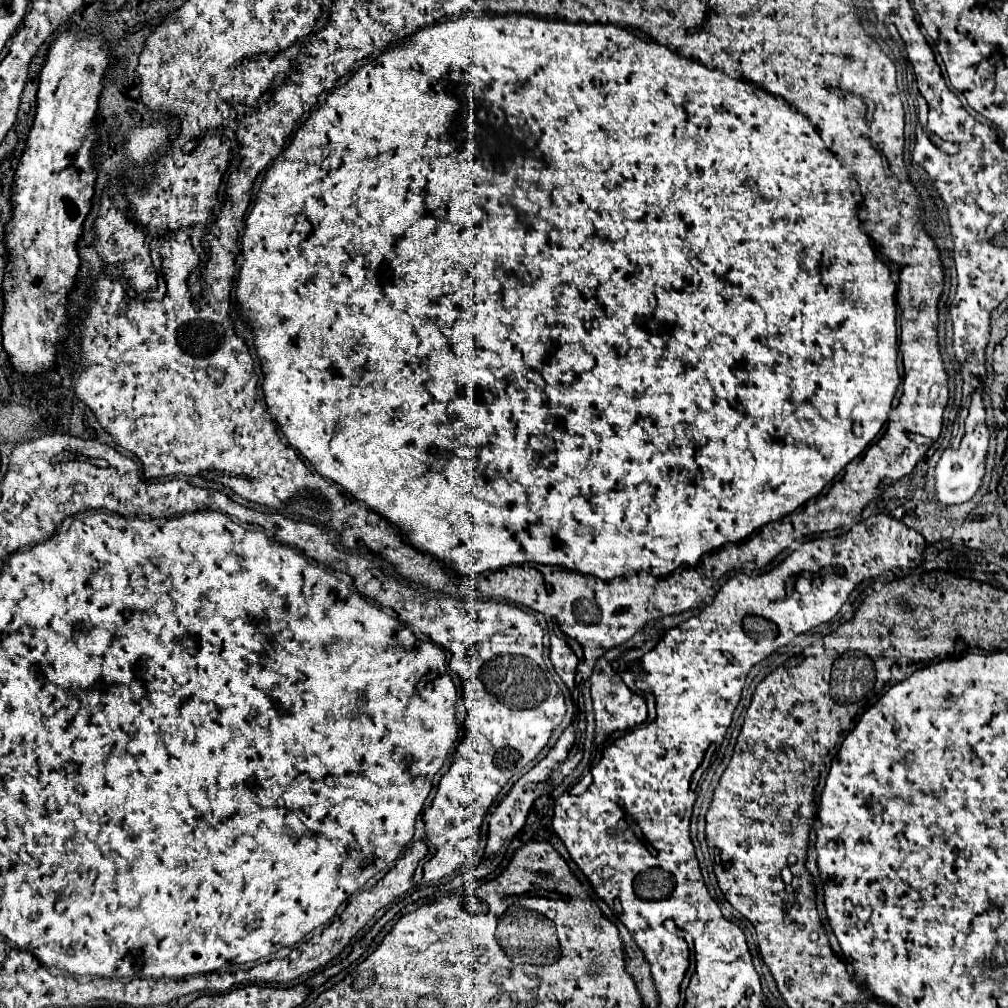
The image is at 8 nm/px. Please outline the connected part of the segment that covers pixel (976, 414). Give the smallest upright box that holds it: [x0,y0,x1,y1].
[935,396,989,507]

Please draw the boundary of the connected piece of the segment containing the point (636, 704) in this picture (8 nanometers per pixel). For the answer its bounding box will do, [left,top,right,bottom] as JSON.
[591,665,647,737]

